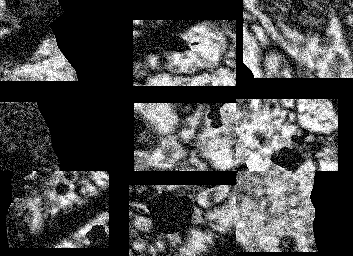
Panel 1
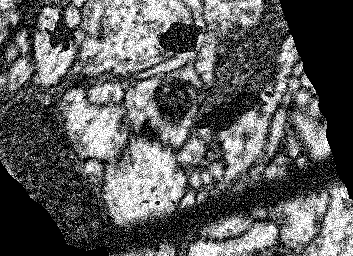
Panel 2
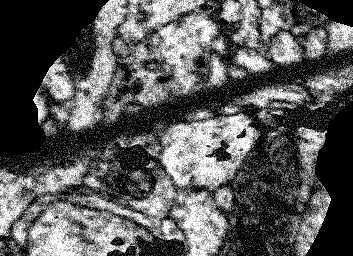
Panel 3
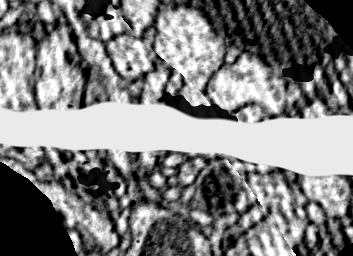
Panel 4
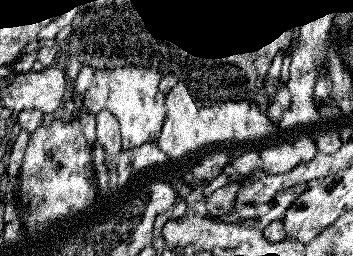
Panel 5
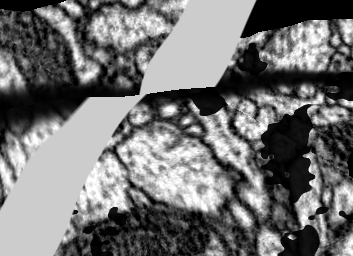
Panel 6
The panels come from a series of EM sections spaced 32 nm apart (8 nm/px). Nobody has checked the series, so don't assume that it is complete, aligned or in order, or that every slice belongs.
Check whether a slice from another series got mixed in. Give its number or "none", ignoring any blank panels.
none

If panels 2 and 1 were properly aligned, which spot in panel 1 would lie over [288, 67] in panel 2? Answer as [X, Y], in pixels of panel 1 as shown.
[252, 11]

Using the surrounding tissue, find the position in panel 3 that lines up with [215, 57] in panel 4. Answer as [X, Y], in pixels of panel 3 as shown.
[217, 173]

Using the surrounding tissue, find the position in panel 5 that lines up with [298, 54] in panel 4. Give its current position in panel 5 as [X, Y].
[96, 48]

